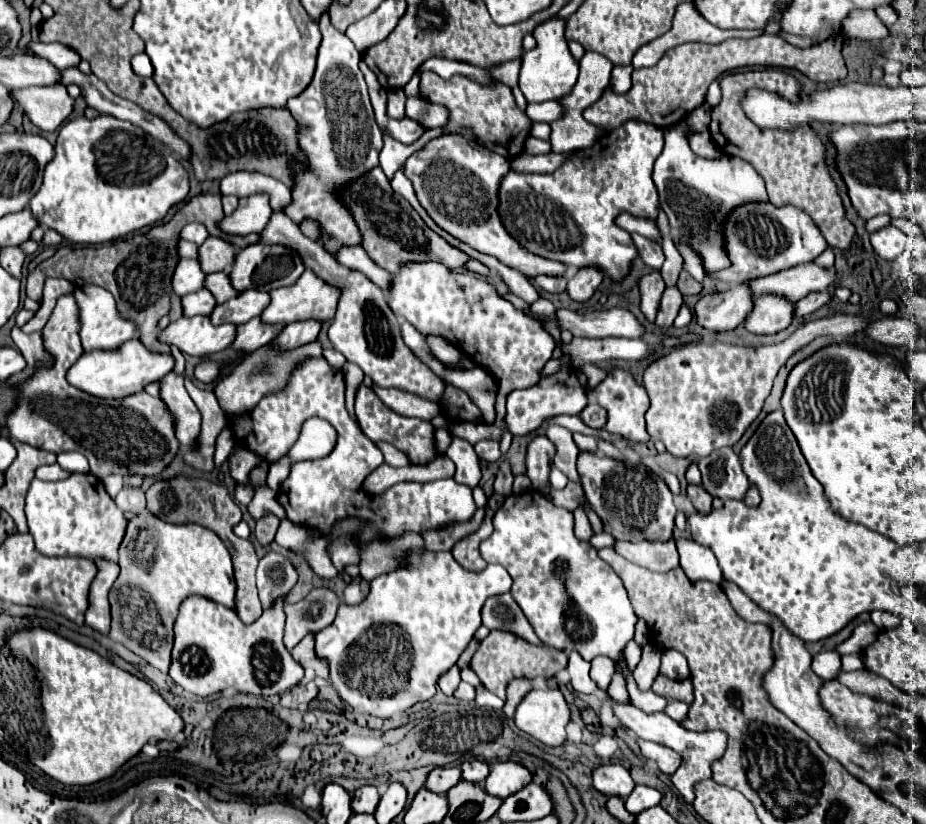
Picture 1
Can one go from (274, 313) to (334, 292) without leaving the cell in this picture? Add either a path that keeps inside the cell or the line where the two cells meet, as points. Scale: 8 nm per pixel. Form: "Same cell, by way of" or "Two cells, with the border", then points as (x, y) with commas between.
Same cell, by way of (308, 295)

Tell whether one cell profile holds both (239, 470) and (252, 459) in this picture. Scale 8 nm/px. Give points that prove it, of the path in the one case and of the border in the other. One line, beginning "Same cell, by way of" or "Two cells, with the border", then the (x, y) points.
Same cell, by way of (246, 466)

